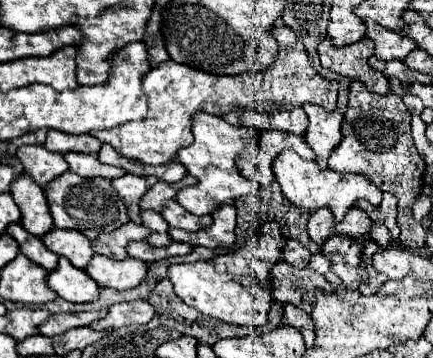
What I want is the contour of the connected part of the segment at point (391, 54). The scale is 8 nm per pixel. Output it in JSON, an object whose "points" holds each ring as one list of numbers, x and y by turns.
{"points":[[364,19,364,23,366,23,366,37,374,41,374,55,378,59,384,61,404,59,406,53,414,49,414,41,406,41,406,37,402,37,400,33,382,29,380,25,374,25,374,21,370,19]]}

